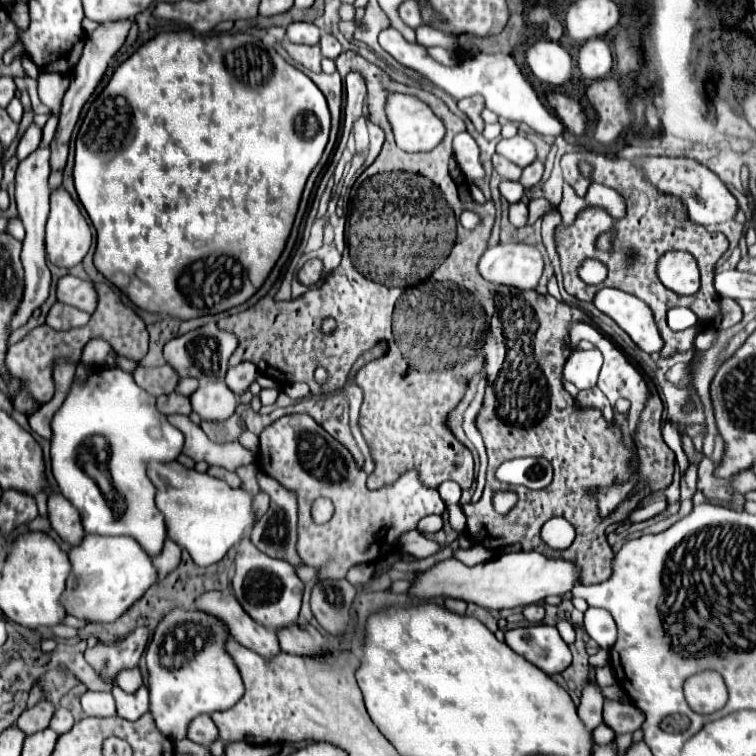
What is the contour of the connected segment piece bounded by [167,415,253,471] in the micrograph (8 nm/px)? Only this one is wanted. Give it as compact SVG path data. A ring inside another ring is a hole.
M167 415L167 421L185 435L183 453L189 455L193 461L205 461L207 465L219 465L229 471L253 463L253 453L247 451L241 443L213 443L203 433L203 429L193 425L185 415Z

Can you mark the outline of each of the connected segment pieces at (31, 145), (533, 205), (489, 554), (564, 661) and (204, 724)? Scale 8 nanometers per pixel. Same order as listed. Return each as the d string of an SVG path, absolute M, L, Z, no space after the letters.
M31 125L31 127L27 129L27 133L23 135L23 139L19 141L19 147L17 147L17 159L21 161L21 159L25 159L29 153L33 153L33 151L37 149L39 141L41 141L41 129L39 129L37 125Z
M531 199L529 201L529 219L527 219L527 225L533 225L541 215L545 215L547 211L551 209L549 201L547 199Z
M475 545L467 550L458 548L454 551L454 557L467 566L474 566L493 558L493 552L482 545Z
M531 625L531 627L511 629L511 631L505 631L505 643L507 643L515 653L523 655L529 663L533 663L533 665L537 665L539 669L543 669L547 675L563 673L563 671L571 665L571 649L569 649L569 645L561 639L557 627Z
M197 715L195 719L191 719L191 723L187 727L187 739L201 743L201 745L211 745L217 737L219 737L219 733L209 715Z

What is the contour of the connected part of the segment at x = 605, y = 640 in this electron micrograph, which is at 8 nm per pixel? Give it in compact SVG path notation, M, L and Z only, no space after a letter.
M589 607L585 611L585 629L587 629L589 637L599 643L601 649L611 649L611 645L617 639L617 625L615 625L611 613L605 609Z

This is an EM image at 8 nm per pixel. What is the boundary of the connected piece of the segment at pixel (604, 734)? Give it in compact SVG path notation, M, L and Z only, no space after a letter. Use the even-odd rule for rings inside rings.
M601 723L601 725L597 725L597 729L593 731L593 739L595 739L597 745L605 745L605 743L609 743L609 741L615 739L615 733L613 733L605 723Z

